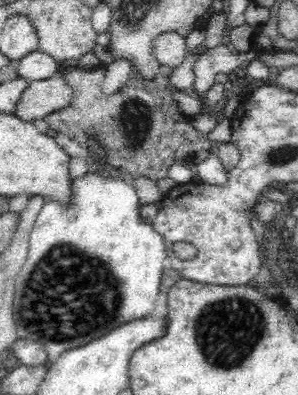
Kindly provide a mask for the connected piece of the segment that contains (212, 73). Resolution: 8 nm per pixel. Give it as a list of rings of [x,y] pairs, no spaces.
[[[226,42],[200,53],[193,68],[195,92],[204,96],[207,90],[210,90],[216,82],[214,78],[217,74],[229,75],[240,66],[248,66],[254,60],[262,60],[262,58],[259,58],[260,55],[254,54],[254,52],[231,54],[228,47],[226,47]]]

